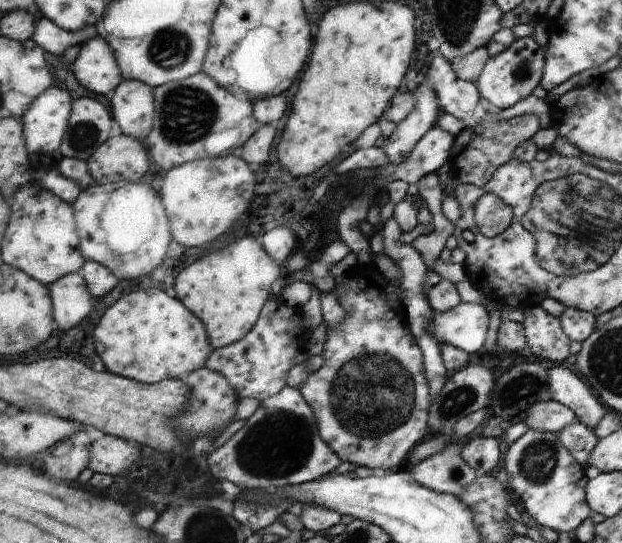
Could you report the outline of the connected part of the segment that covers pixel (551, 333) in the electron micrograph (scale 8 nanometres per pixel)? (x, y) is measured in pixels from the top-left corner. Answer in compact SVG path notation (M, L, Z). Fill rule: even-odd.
M523 305L523 321L521 321L529 351L541 361L555 361L565 365L565 357L569 355L571 339L561 329L561 321L541 307Z

